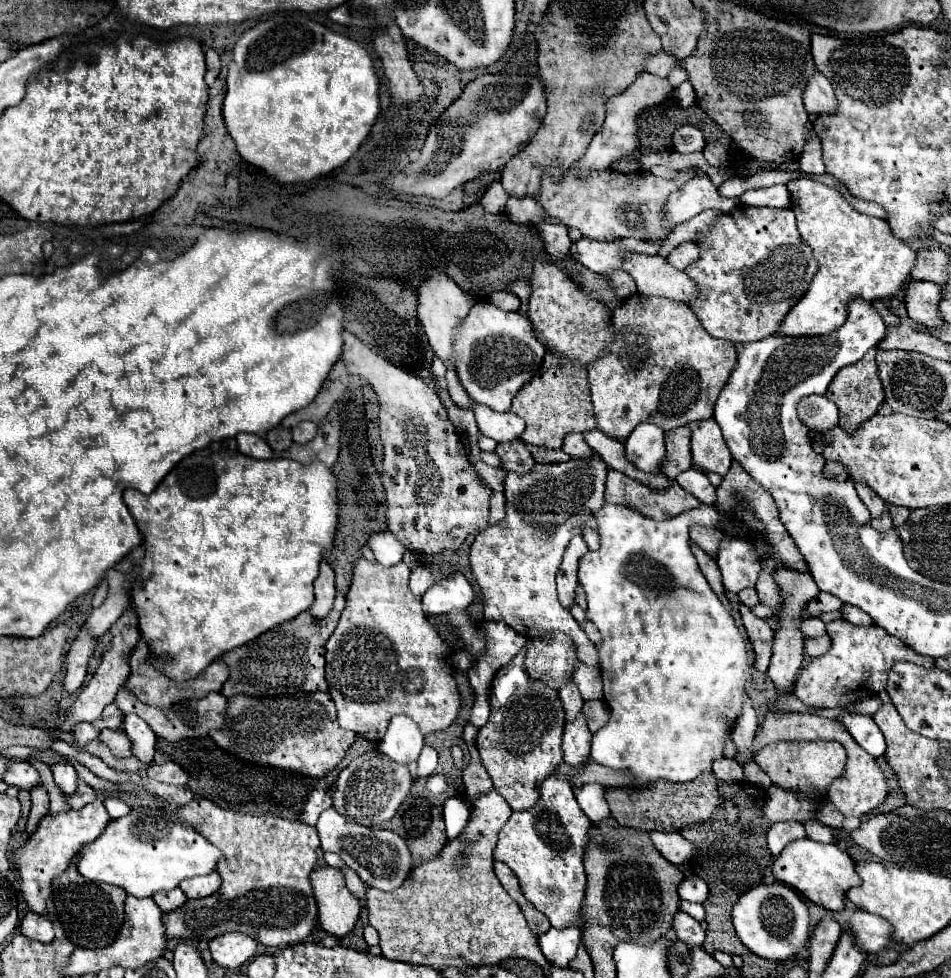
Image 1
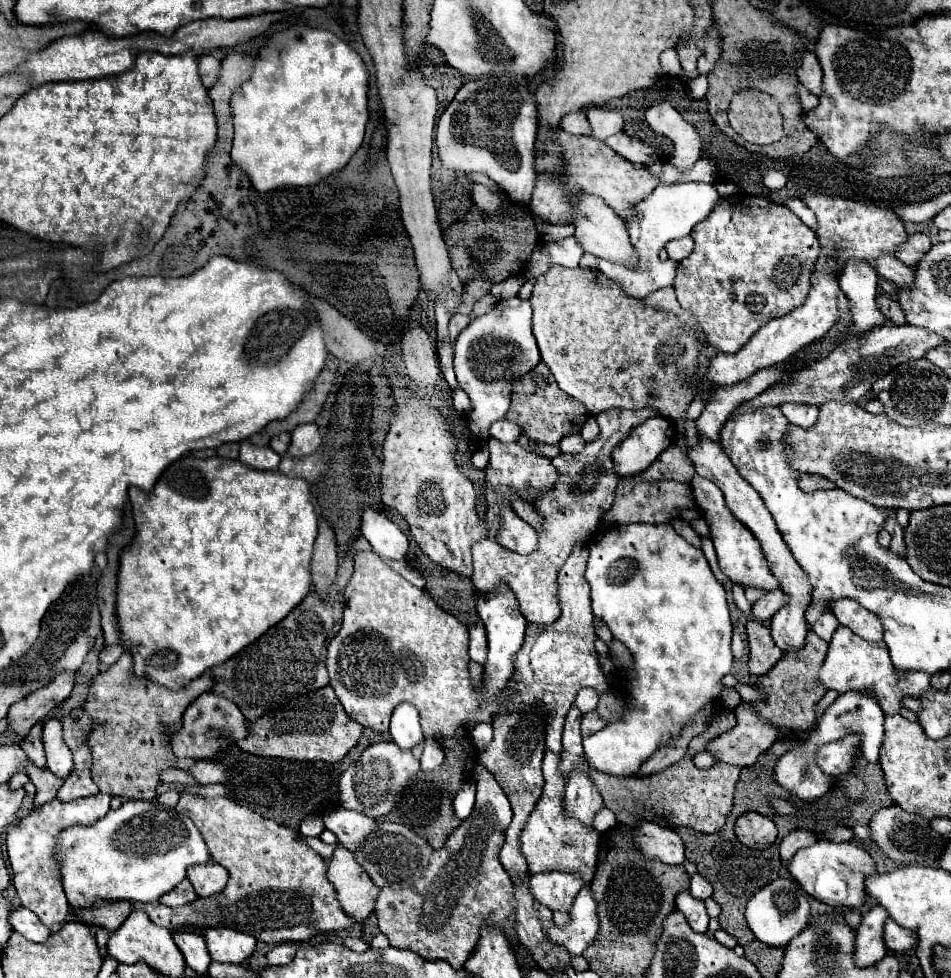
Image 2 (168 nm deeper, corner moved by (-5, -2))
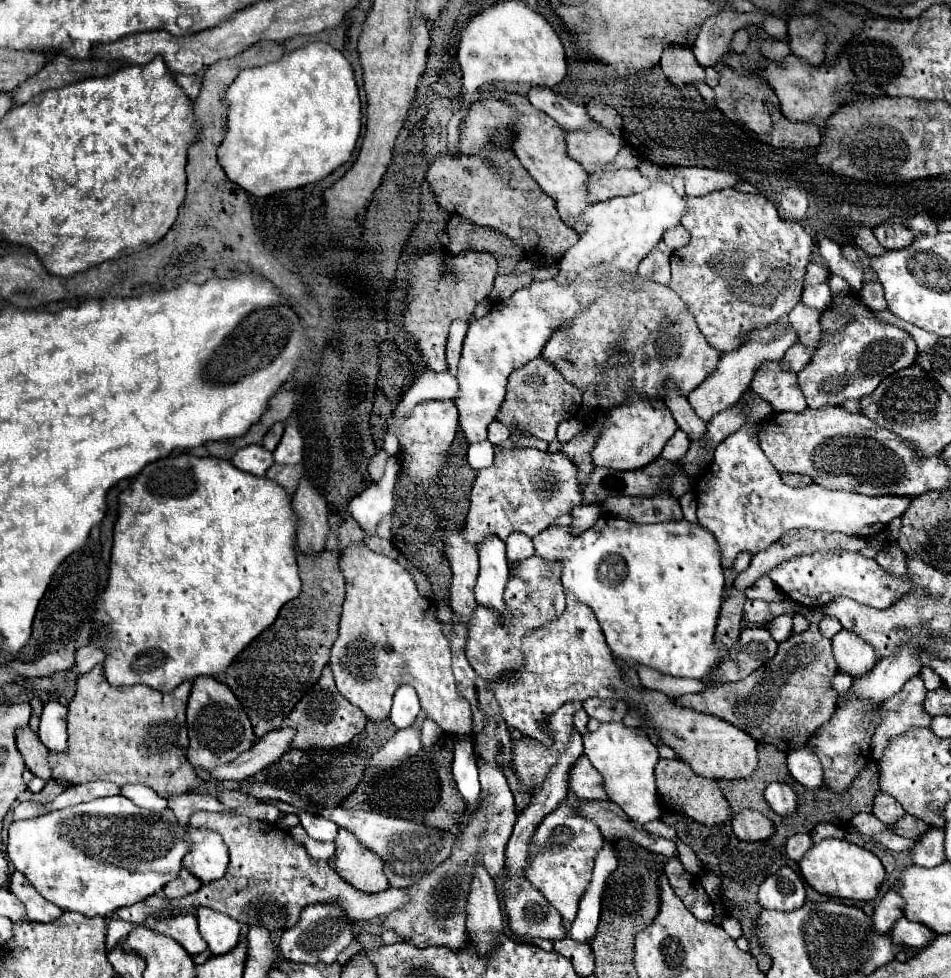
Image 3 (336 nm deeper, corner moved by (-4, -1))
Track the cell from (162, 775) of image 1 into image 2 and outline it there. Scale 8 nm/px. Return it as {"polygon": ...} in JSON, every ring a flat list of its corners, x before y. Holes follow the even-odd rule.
{"polygon":[[196,761,194,767,188,771,196,783,206,785,206,783,224,783,226,781,226,767,220,763,210,763,210,761]]}

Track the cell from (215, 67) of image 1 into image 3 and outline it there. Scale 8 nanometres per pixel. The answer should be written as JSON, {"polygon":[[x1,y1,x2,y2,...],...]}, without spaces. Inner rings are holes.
{"polygon":[[175,74,175,80,177,80,177,86,183,88,183,92,195,100,197,94,199,94,199,88,201,88,201,76,193,74,193,76,181,76,181,74]]}

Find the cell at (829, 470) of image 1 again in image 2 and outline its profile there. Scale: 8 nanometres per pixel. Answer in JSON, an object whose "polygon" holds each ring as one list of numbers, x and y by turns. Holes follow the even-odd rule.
{"polygon":[[804,475,800,477,800,489,802,491,816,491,816,489,836,489,836,485,830,479,824,479,820,475]]}

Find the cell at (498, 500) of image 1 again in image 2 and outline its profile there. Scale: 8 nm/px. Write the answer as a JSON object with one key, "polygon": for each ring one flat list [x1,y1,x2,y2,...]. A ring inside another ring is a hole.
{"polygon":[[502,507,500,513,500,531,496,533,496,541,516,553,530,553,538,545,538,537,534,527,530,527,524,519,520,519,512,507]]}

